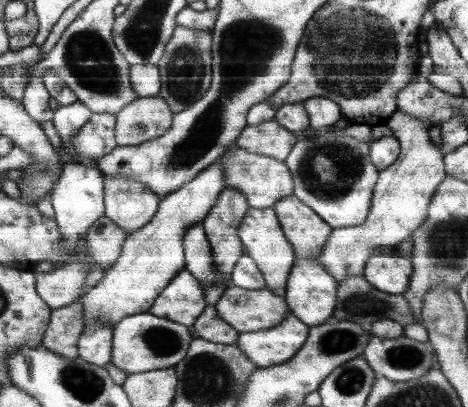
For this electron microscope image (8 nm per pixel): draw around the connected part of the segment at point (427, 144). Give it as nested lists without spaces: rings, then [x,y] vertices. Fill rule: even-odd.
[[[397,109],[386,123],[392,136],[400,141],[400,156],[391,166],[379,170],[370,214],[363,224],[333,228],[317,262],[340,283],[349,276],[362,276],[369,260],[381,247],[395,248],[415,235],[428,218],[428,206],[440,184],[447,178],[444,153],[430,136],[435,121],[413,116]]]

